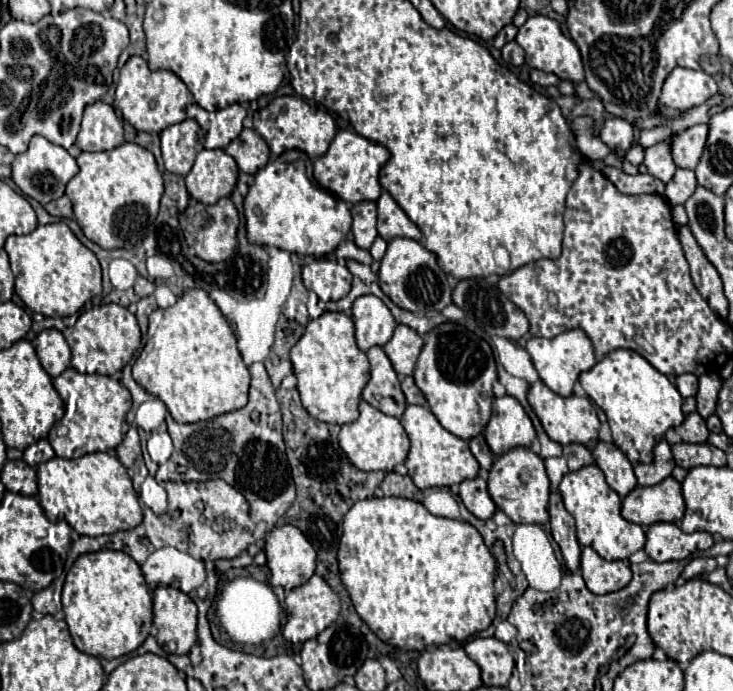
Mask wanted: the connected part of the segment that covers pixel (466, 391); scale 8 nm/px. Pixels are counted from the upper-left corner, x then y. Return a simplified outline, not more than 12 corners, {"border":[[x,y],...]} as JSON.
{"border":[[457,322],[427,334],[415,372],[463,440],[491,416],[491,346]]}

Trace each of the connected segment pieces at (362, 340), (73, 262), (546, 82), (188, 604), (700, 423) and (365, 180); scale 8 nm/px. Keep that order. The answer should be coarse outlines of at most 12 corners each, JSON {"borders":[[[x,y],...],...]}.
{"borders":[[[371,294],[355,300],[351,318],[361,350],[383,346],[397,326]],[[65,222],[9,236],[15,292],[33,312],[77,314],[101,266]],[[531,70],[531,80],[541,86],[559,84],[555,74]],[[155,588],[153,624],[167,654],[197,644],[197,606]],[[697,412],[667,430],[669,444],[707,442],[709,430]],[[339,130],[313,164],[327,192],[377,200],[389,150]]]}

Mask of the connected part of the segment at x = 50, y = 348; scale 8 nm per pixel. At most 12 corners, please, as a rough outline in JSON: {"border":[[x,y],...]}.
{"border":[[43,330],[35,350],[51,378],[69,368],[71,350],[59,330]]}

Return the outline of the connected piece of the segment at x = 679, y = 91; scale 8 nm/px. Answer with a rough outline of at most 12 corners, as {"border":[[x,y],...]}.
{"border":[[677,66],[659,104],[687,112],[717,94],[713,76]]}

